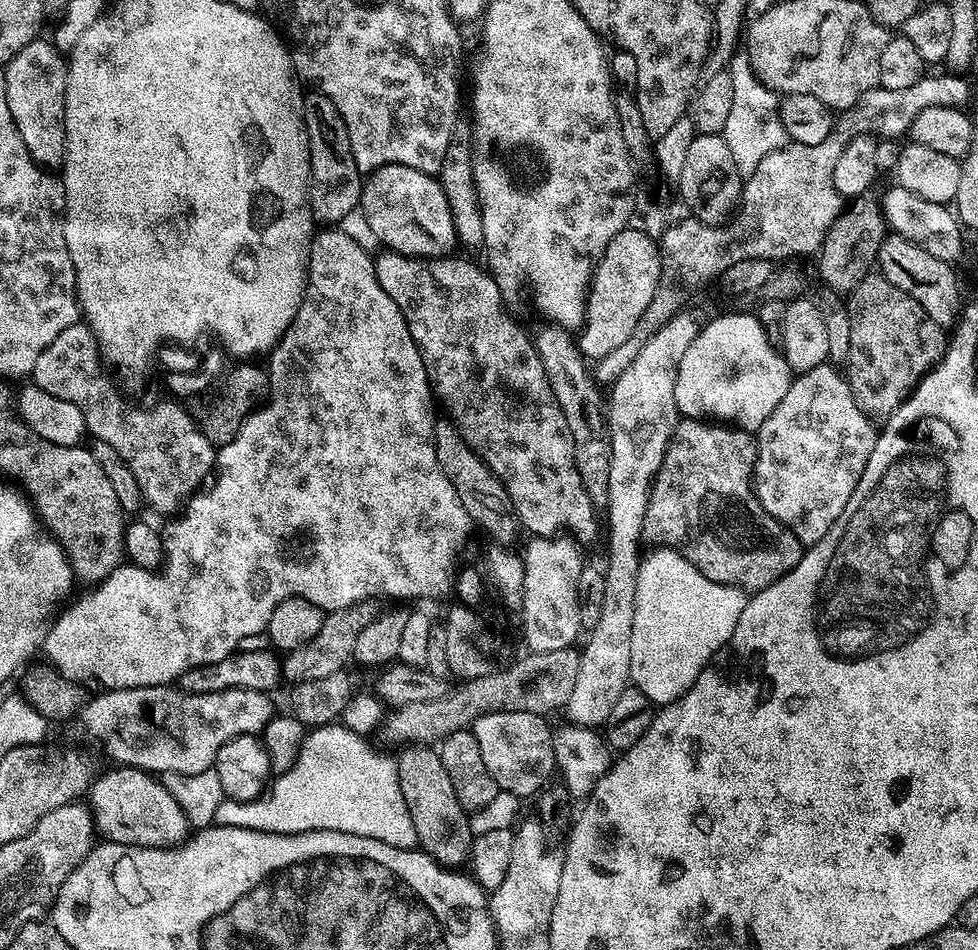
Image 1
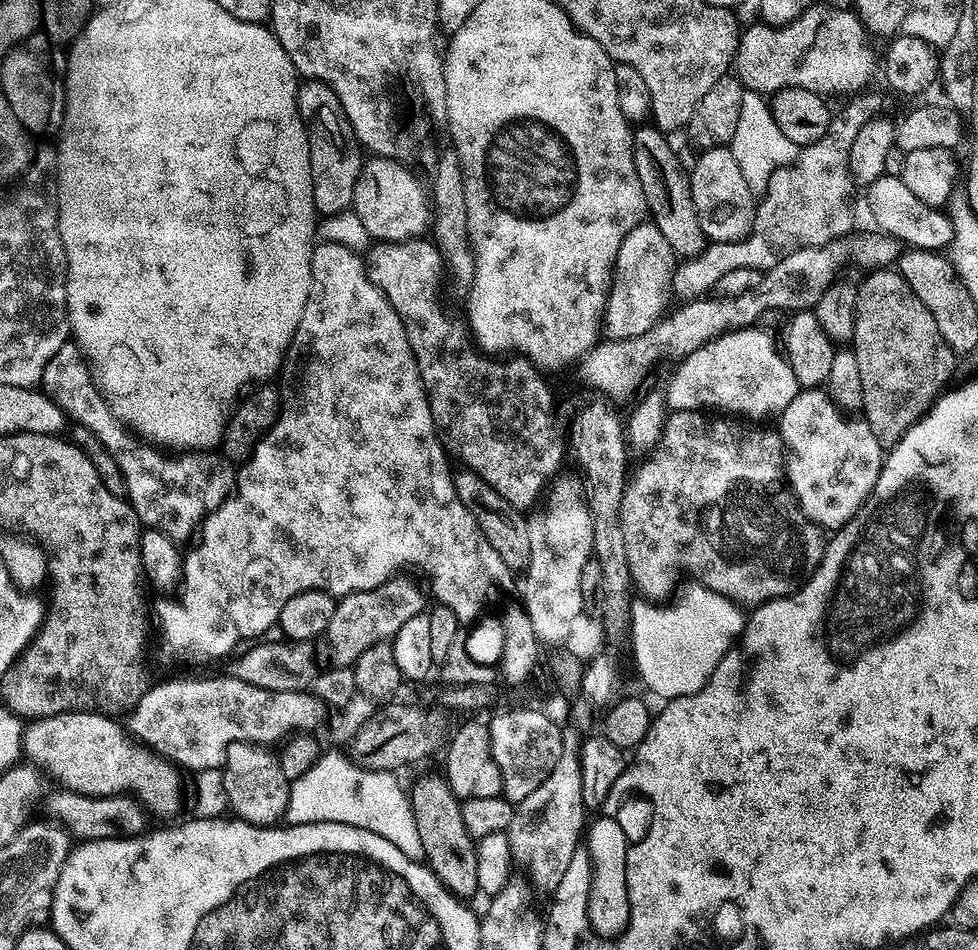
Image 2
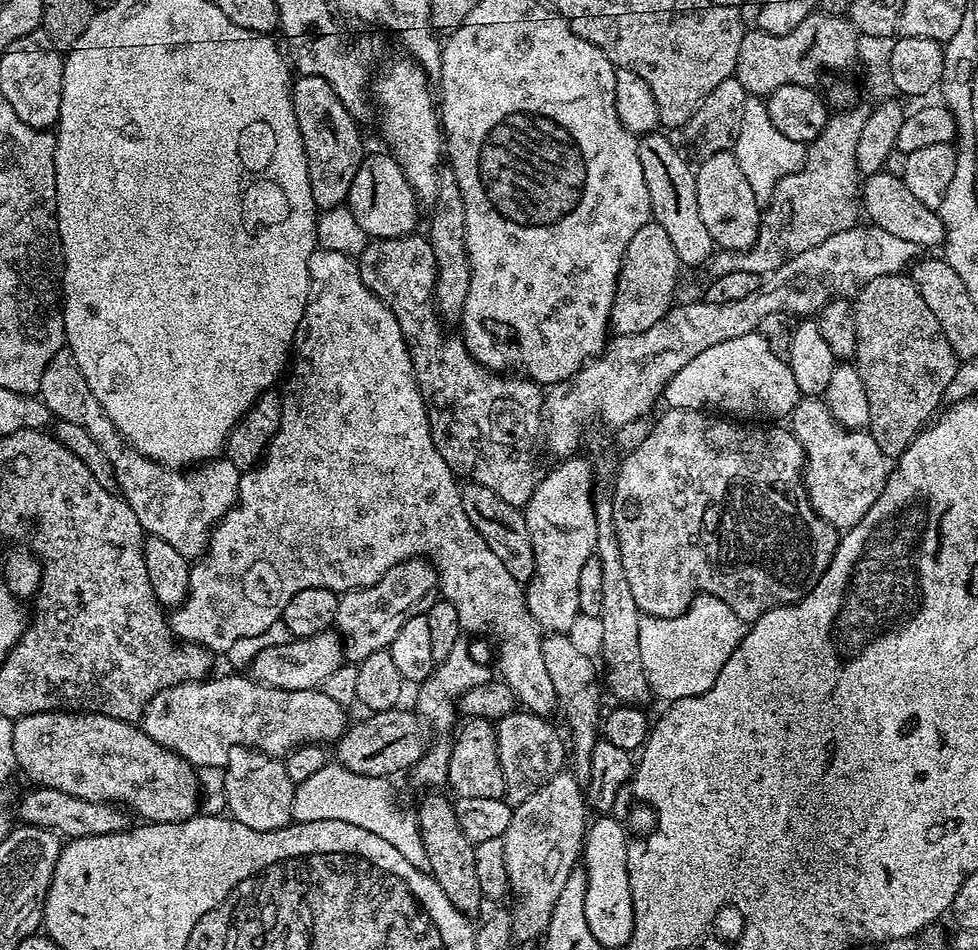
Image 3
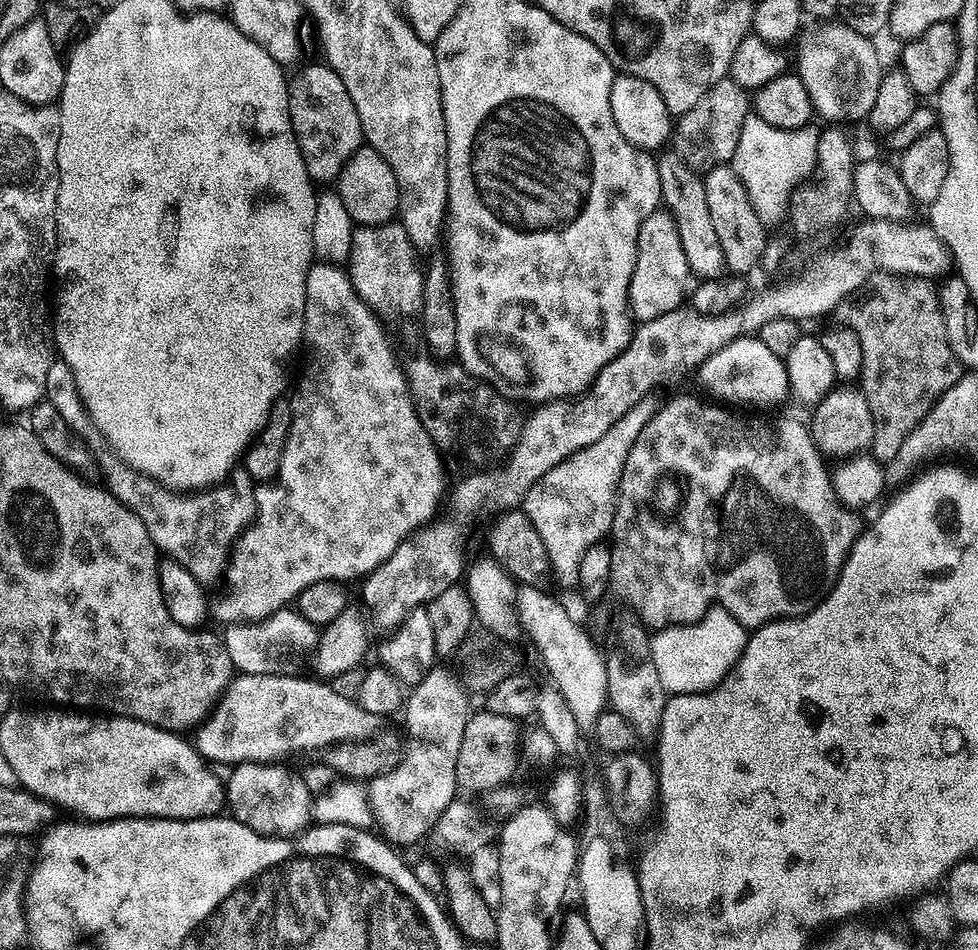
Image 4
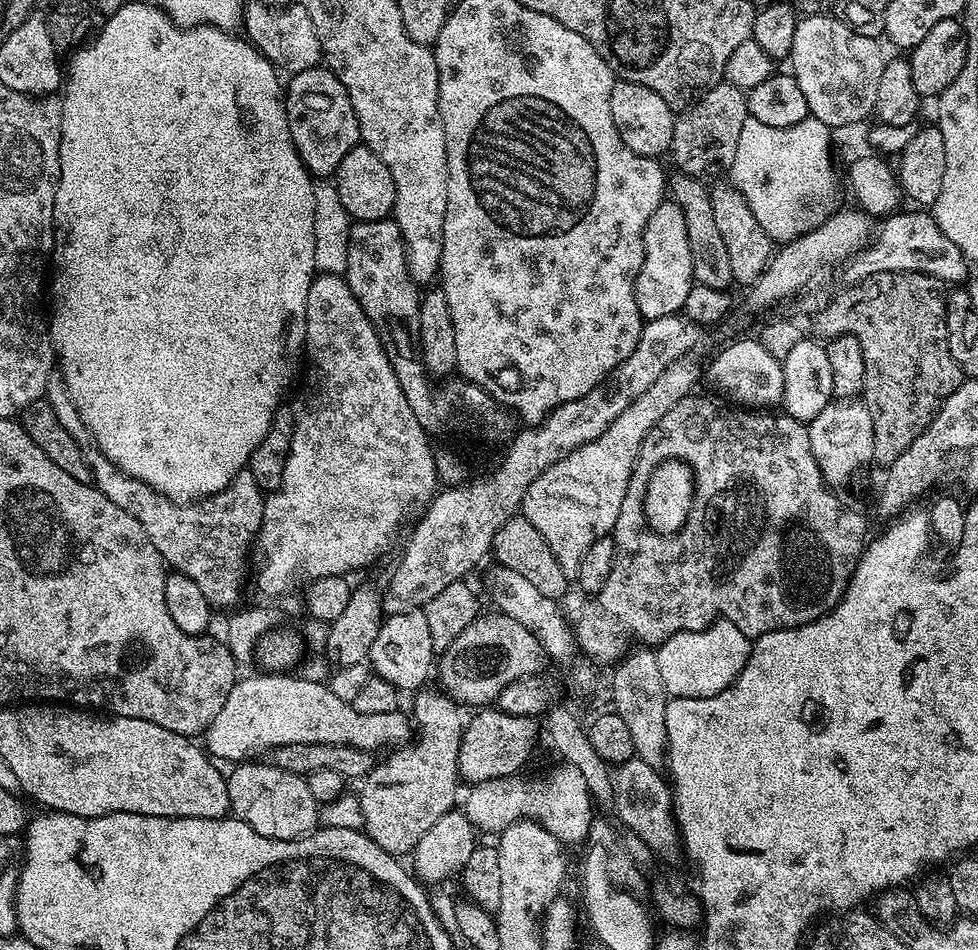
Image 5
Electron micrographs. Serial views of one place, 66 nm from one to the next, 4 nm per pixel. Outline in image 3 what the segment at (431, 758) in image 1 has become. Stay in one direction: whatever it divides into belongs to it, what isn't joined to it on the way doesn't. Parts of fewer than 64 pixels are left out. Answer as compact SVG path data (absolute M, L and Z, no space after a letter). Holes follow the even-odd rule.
M432 790L428 796L416 808L414 823L422 834L422 846L426 846L426 858L430 858L428 872L442 886L442 894L454 902L454 906L463 912L465 916L475 917L480 904L485 903L482 890L478 886L478 862L474 862L475 844L471 844L462 834L462 828L458 826L455 803L446 797L440 796L439 791Z

